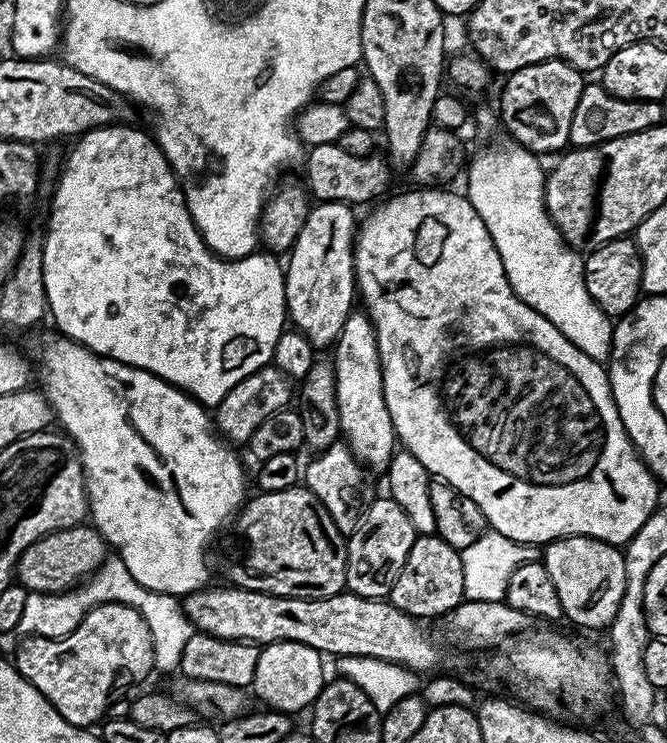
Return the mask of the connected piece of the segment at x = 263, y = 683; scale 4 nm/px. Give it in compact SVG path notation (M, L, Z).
M276 640L267 644L259 654L252 692L273 711L291 716L302 710L307 711L317 700L328 678L322 660L323 655L305 643Z

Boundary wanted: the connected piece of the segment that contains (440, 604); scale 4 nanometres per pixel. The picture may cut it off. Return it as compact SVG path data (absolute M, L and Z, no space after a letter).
M435 534L417 535L414 546L410 546L410 554L406 557L406 566L402 566L402 574L398 574L392 587L390 603L398 610L417 618L443 618L464 601L460 552Z

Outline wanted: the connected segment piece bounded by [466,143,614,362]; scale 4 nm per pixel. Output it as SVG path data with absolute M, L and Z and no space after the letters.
M508 144L484 148L473 160L471 157L466 168L467 198L474 210L478 210L478 218L486 222L494 246L498 246L506 278L516 297L538 310L578 350L595 360L607 361L612 354L614 320L590 298L590 290L586 290L584 256L566 243L548 217L544 205L546 168L540 165L541 157Z

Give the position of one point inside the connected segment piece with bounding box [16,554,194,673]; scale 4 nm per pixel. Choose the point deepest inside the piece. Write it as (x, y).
(51, 614)

